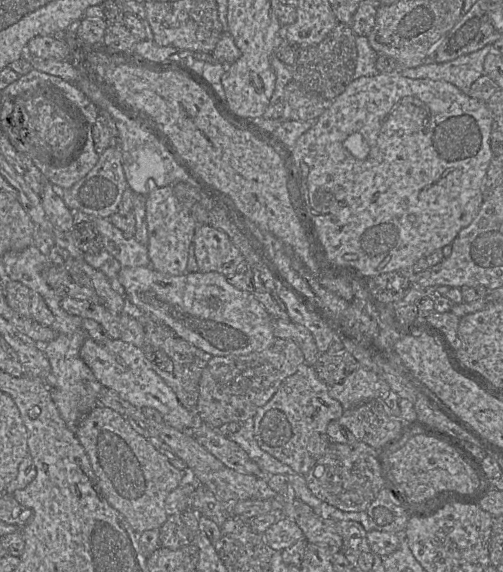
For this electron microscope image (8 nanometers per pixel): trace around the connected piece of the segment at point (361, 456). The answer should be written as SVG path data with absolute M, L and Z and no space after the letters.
M330 443L326 452L305 475L310 491L320 500L346 512L361 512L375 499L383 488L379 473L378 450L366 443Z

